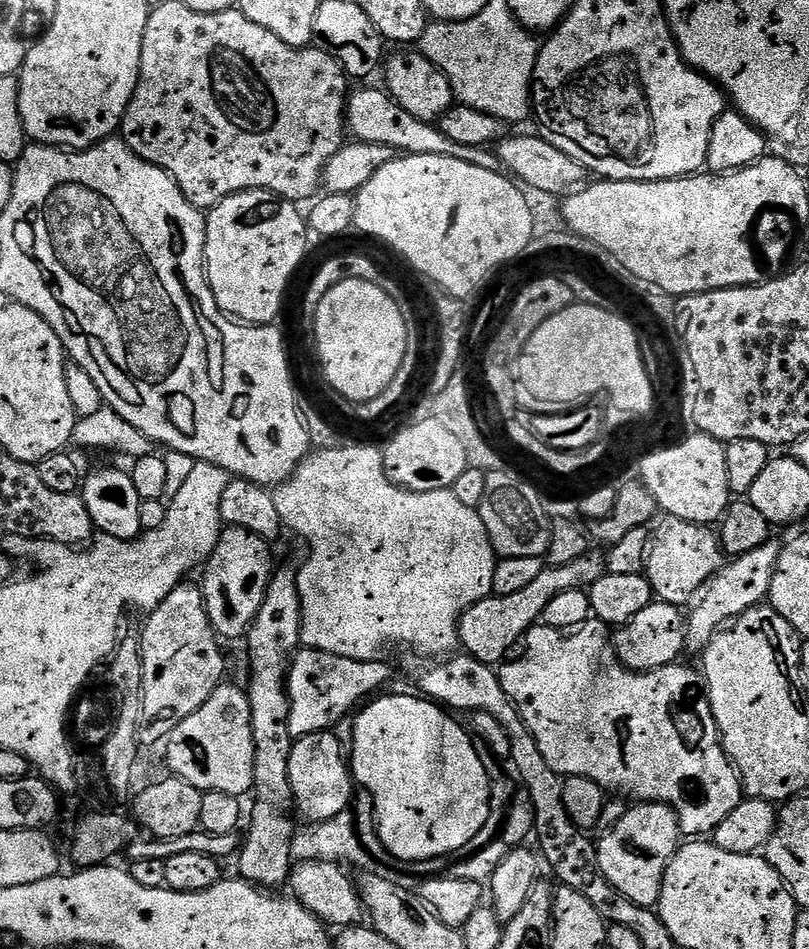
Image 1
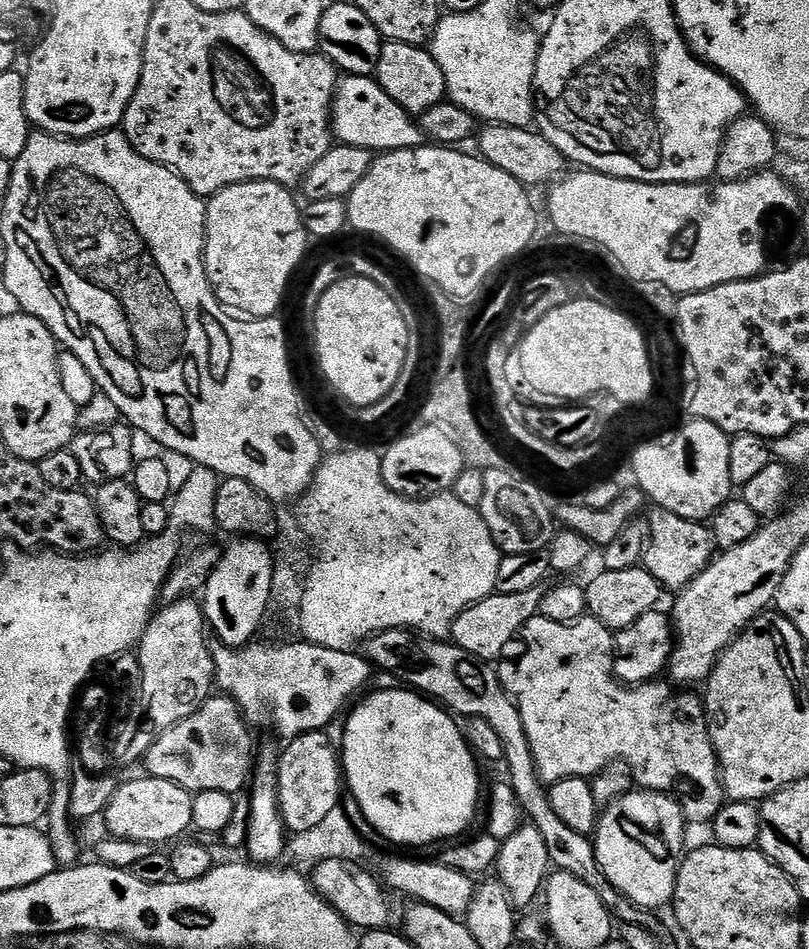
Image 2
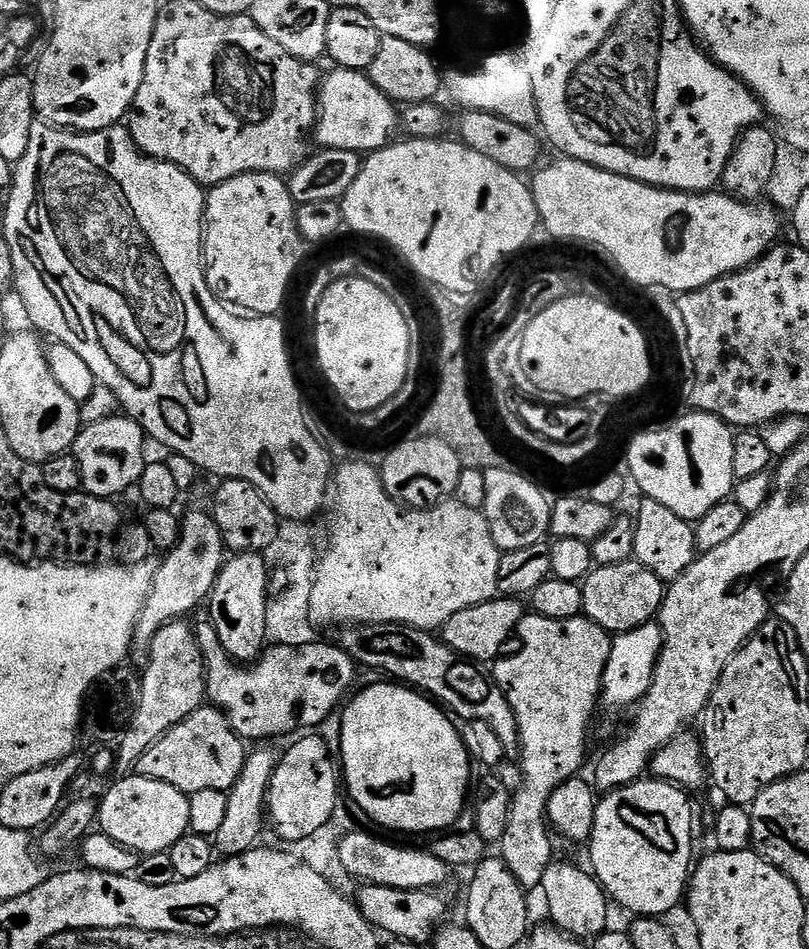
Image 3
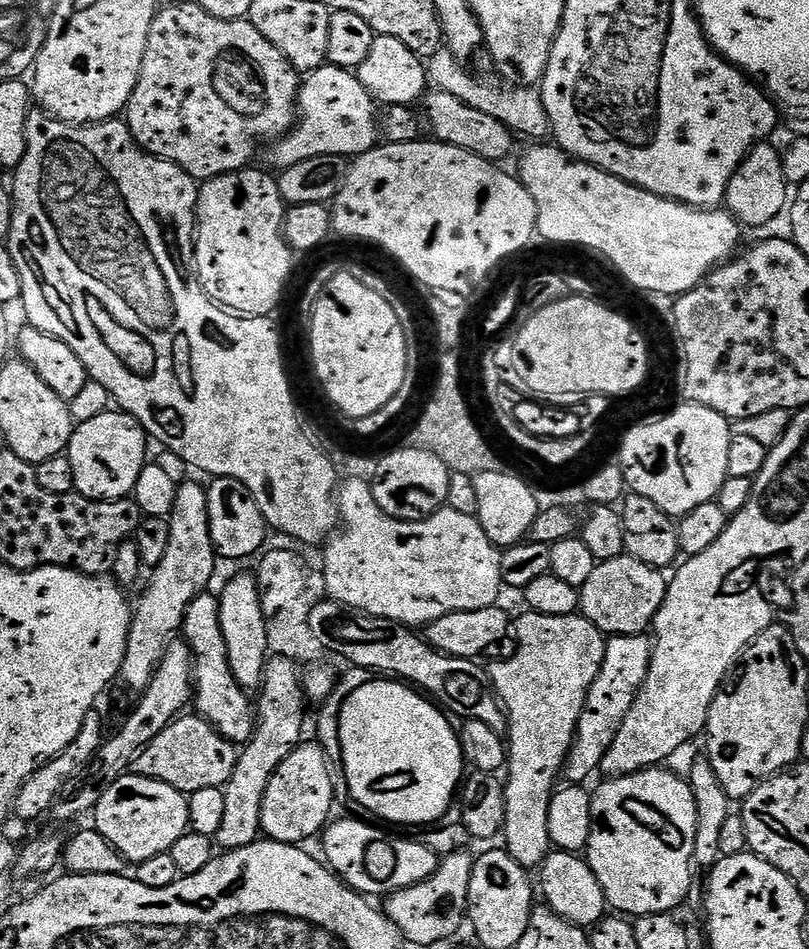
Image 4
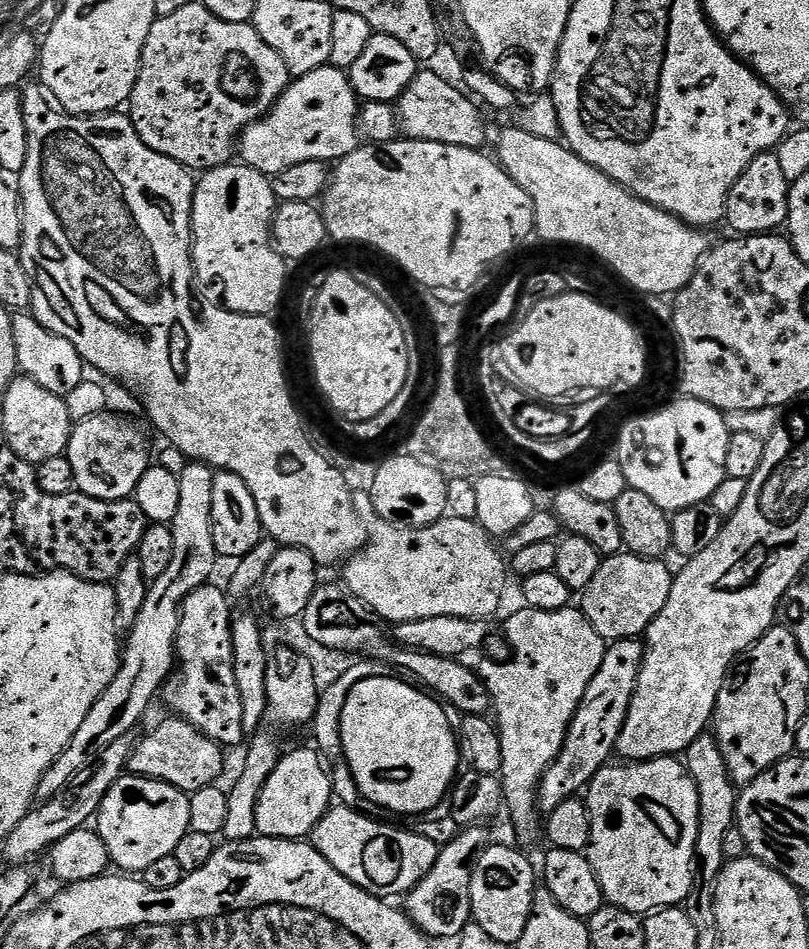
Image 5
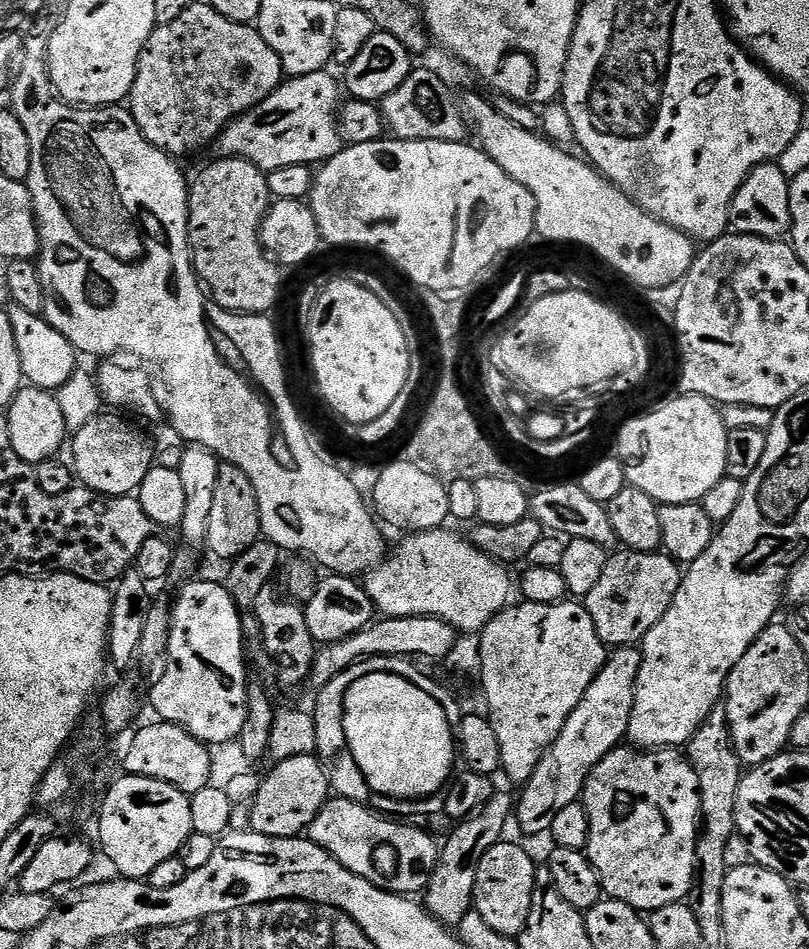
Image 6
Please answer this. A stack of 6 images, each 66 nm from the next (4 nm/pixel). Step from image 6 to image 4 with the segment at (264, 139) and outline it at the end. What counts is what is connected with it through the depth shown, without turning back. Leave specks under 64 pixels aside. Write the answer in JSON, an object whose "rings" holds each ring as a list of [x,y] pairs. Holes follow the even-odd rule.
{"rings":[[[325,63],[321,68],[307,73],[303,77],[298,93],[298,119],[290,132],[285,132],[271,145],[268,160],[276,170],[283,170],[294,166],[298,162],[306,162],[306,158],[319,156],[343,156],[355,158],[368,152],[378,144],[378,105],[372,95],[362,86],[359,75],[355,71],[339,68]]]}

